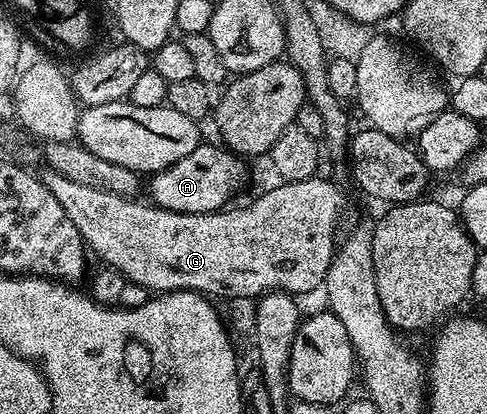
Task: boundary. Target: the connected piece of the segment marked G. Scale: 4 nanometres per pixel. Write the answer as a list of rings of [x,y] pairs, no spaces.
[[[46,171],[43,179],[47,190],[59,198],[59,206],[85,239],[88,251],[98,256],[102,265],[118,271],[130,284],[148,288],[153,294],[172,294],[182,290],[190,292],[218,292],[226,298],[244,296],[260,298],[269,292],[315,291],[325,282],[325,275],[333,261],[334,251],[339,243],[337,219],[345,200],[341,192],[329,180],[314,178],[290,184],[278,183],[278,188],[265,192],[254,204],[246,208],[226,207],[219,212],[187,214],[158,208],[152,203],[140,204],[140,199],[107,194],[107,190],[94,190],[63,178],[63,174]]]

